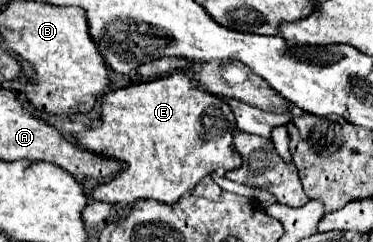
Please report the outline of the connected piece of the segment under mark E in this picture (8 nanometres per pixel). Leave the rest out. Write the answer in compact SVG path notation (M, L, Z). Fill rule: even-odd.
M171 73L169 77L129 85L101 97L97 127L73 133L73 139L83 149L117 159L125 167L115 179L99 183L91 191L95 201L125 207L135 199L155 199L173 205L215 169L239 167L239 153L231 147L235 117L227 103L191 85L193 81L187 75Z

